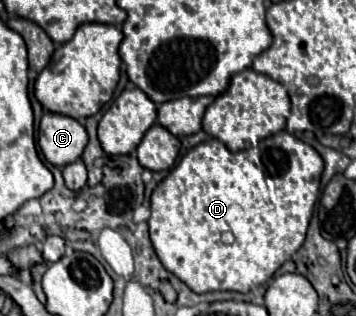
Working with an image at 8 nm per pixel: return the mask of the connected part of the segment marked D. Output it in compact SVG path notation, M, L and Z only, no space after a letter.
M286 130L266 138L262 150L252 147L230 152L216 138L208 138L194 146L152 192L152 214L148 226L152 246L162 266L196 294L212 290L250 292L252 288L266 284L304 242L314 204L318 200L320 174L322 158L318 152Z

